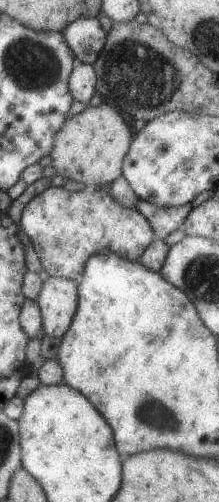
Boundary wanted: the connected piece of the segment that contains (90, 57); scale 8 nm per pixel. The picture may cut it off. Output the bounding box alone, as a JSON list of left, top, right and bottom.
[62,17,107,65]

